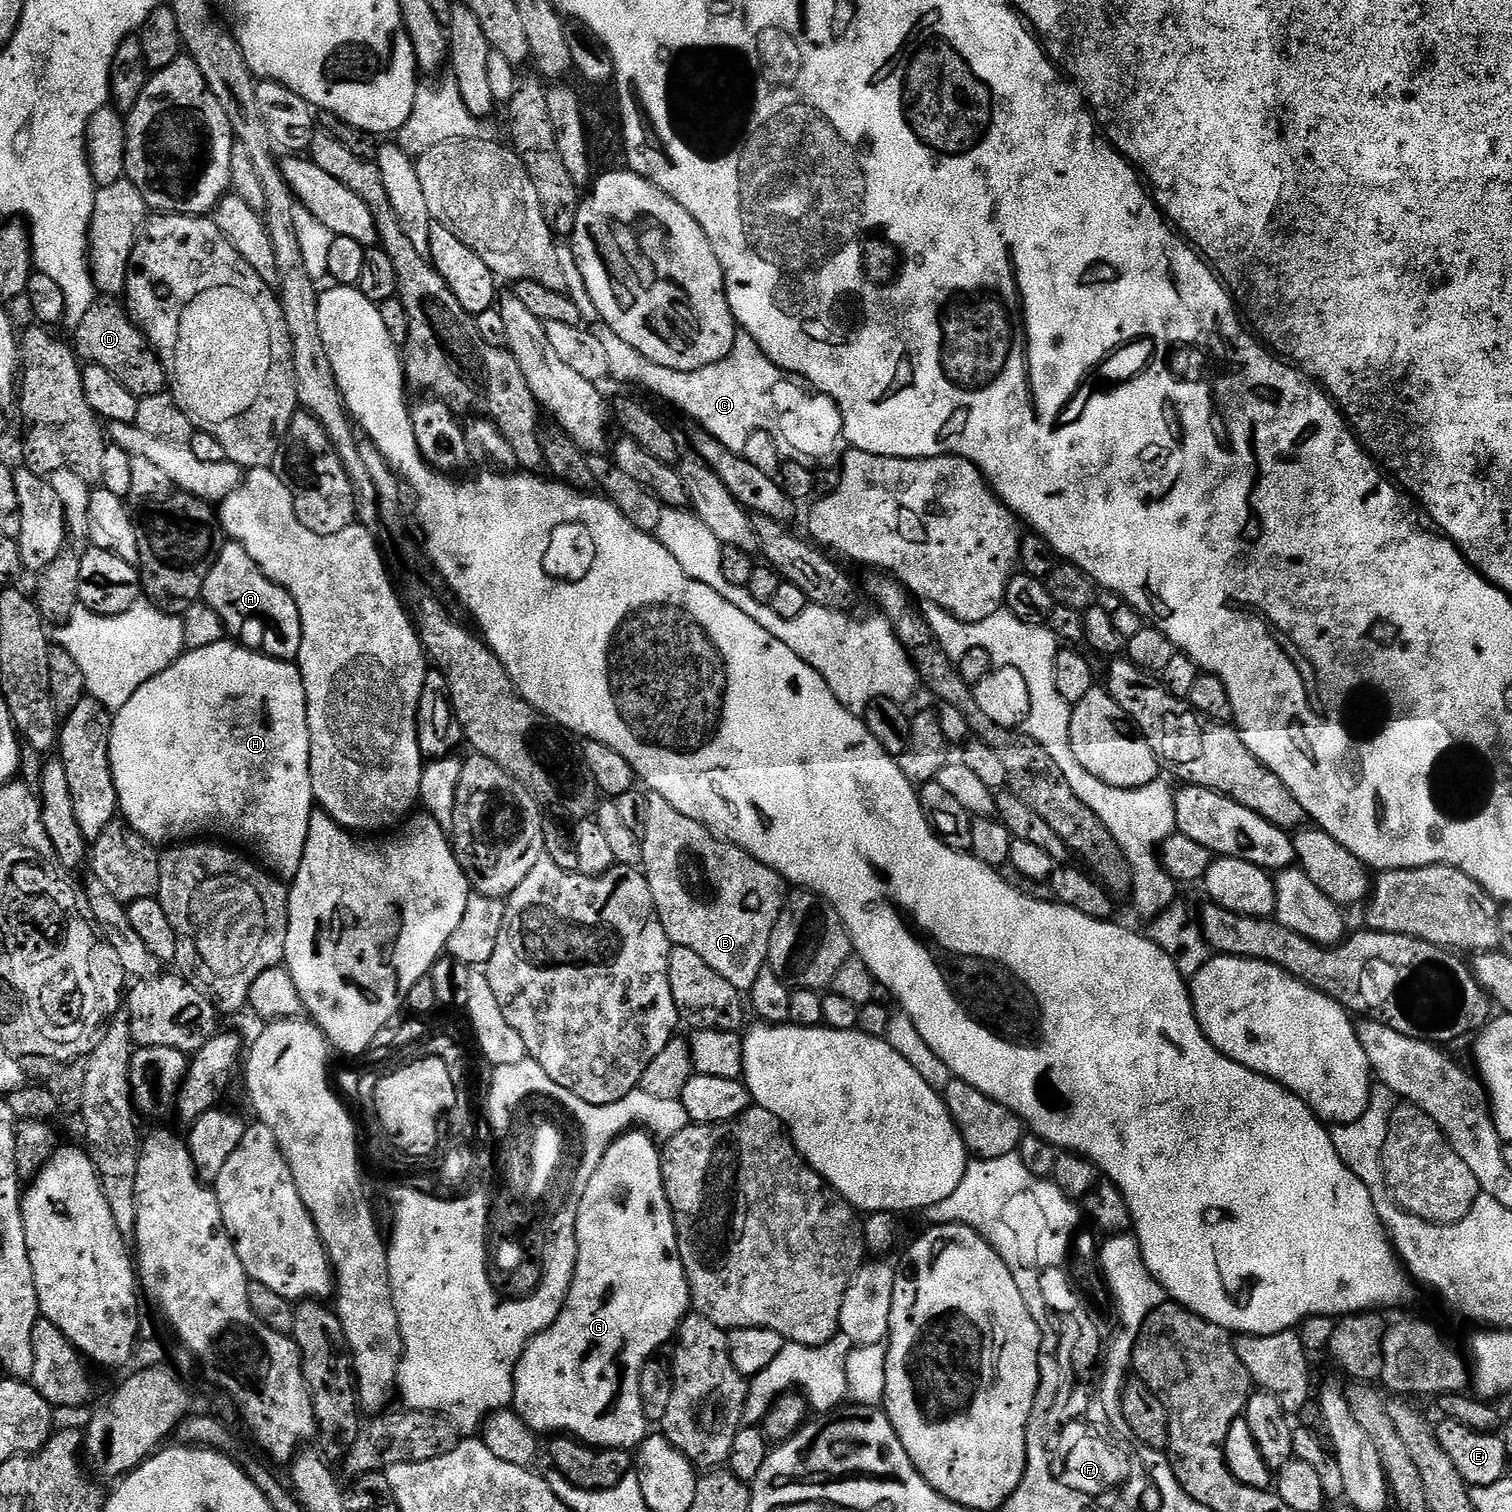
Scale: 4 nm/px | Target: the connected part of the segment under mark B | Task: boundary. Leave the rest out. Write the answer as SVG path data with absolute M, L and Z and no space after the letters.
M648 792L648 801L650 802L650 811L648 811L646 817L646 830L642 833L640 842L642 858L644 859L642 871L648 880L650 894L654 894L654 906L658 910L658 918L666 930L668 939L677 948L694 950L694 954L698 954L698 958L702 958L702 962L706 962L706 966L711 966L713 970L718 970L718 974L722 974L722 978L726 978L726 982L730 982L730 986L734 986L741 994L747 993L754 986L754 978L758 978L758 970L762 970L768 964L770 934L782 914L786 899L786 891L784 892L786 881L784 877L777 874L774 870L770 870L770 866L755 860L746 850L742 850L736 844L729 844L727 840L717 836L716 833L711 832L706 826L694 822L694 818L686 818L686 814L674 810L674 806L670 806L670 802L666 802L666 798L662 798L662 794Z

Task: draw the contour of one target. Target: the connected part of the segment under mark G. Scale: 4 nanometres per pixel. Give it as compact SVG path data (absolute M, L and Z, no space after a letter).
M629 1130L609 1144L608 1149L604 1152L604 1157L595 1165L596 1169L593 1170L592 1177L582 1185L582 1202L574 1210L574 1223L578 1238L578 1262L570 1286L570 1294L556 1321L528 1343L522 1358L516 1363L514 1395L512 1395L514 1411L537 1434L543 1434L543 1432L567 1434L594 1448L627 1448L629 1450L635 1449L643 1442L644 1437L649 1435L650 1422L644 1417L642 1398L640 1397L640 1371L646 1361L653 1359L655 1352L652 1351L662 1347L667 1340L669 1343L680 1331L680 1323L683 1322L685 1316L689 1315L692 1308L692 1291L688 1288L688 1279L680 1261L676 1223L672 1217L672 1207L666 1198L660 1154L661 1149L658 1147L657 1141L647 1131Z

